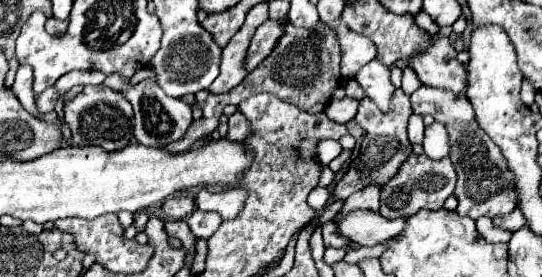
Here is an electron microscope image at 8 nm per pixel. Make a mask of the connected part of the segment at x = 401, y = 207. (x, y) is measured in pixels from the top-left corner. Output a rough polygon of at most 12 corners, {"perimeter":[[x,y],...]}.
{"perimeter":[[411,154],[381,186],[393,220],[441,210],[455,188],[449,158]]}

